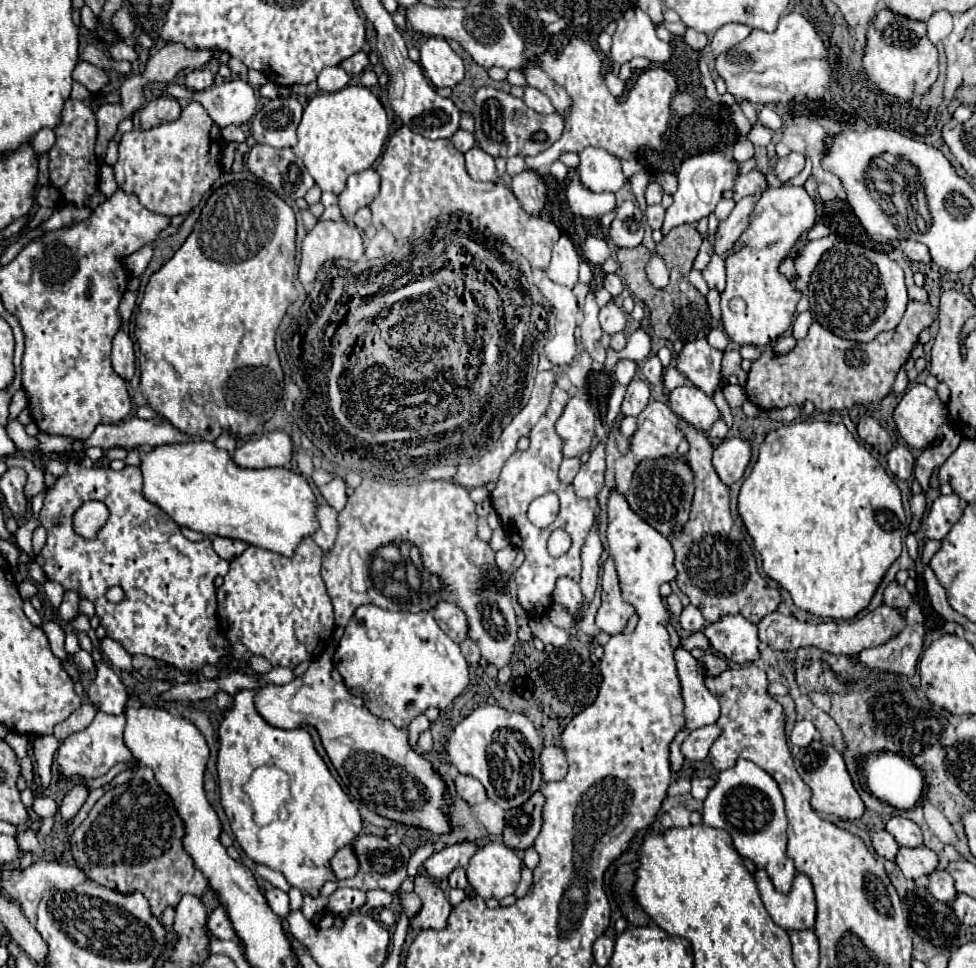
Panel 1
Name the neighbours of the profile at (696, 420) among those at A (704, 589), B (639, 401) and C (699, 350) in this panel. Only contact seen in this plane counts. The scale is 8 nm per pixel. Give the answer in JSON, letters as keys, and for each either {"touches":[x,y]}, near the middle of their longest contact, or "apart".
{"A":{"touches":[693,427]},"B":"apart","C":{"touches":[702,391]}}

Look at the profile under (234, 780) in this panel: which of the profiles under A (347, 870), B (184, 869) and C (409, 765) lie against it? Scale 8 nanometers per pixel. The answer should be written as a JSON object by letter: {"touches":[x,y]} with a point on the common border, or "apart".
{"A":{"touches":[332,857]},"B":"apart","C":{"touches":[268,721]}}

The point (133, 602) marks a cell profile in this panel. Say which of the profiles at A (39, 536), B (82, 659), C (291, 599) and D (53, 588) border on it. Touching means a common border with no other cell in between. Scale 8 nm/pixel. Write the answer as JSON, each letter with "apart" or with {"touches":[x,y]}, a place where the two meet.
{"A":{"touches":[46,538]},"B":"apart","C":{"touches":[220,627]},"D":{"touches":[58,582]}}

